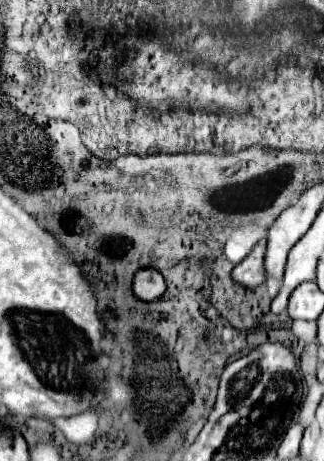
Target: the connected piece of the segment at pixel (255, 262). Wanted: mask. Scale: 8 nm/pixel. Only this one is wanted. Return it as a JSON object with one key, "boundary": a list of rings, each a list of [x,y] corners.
{"boundary":[[[261,239],[255,249],[233,269],[233,279],[241,285],[247,285],[247,287],[257,287],[261,283],[265,283],[267,279],[267,273],[265,273],[265,265],[263,265],[263,259],[265,259],[265,247],[267,247],[267,241]]]}

